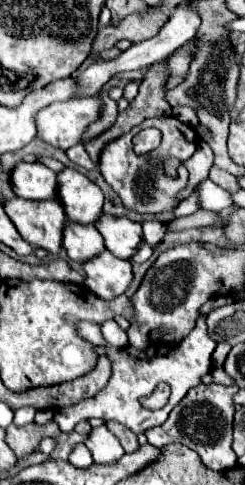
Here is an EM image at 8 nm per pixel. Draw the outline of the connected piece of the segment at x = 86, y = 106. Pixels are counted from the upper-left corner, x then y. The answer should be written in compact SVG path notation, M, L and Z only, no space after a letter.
M97 97L53 103L35 115L35 137L67 151L81 141L81 135L85 133L87 125L97 119L99 111L101 101L97 101Z

